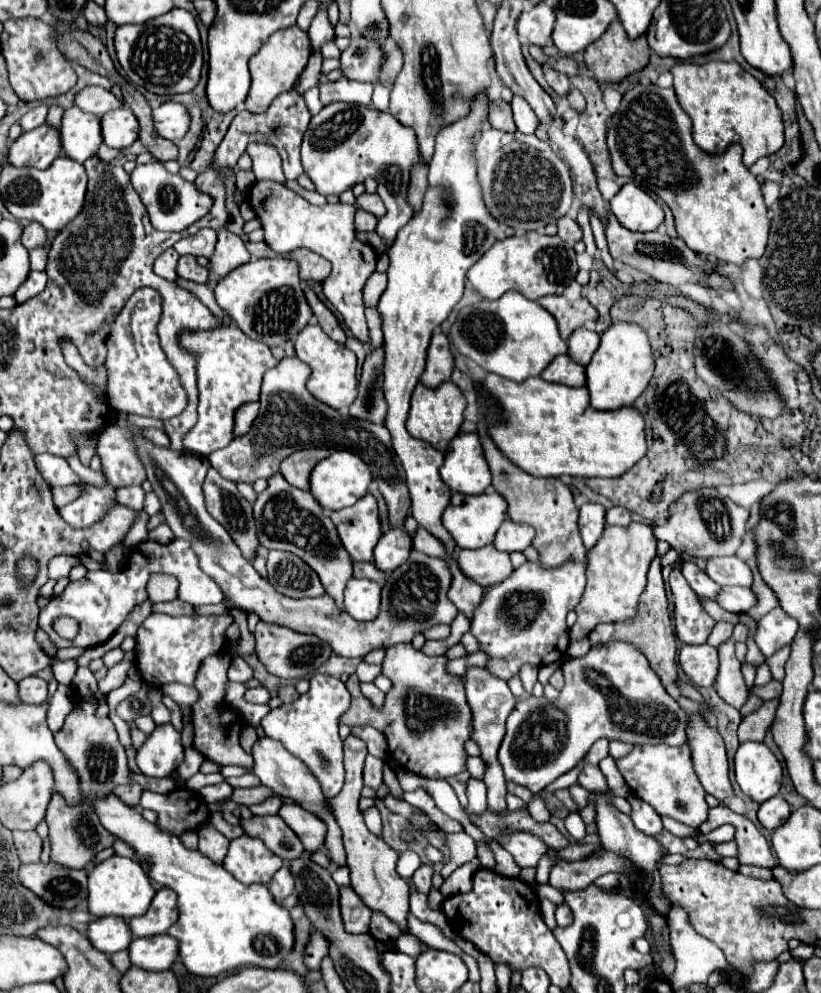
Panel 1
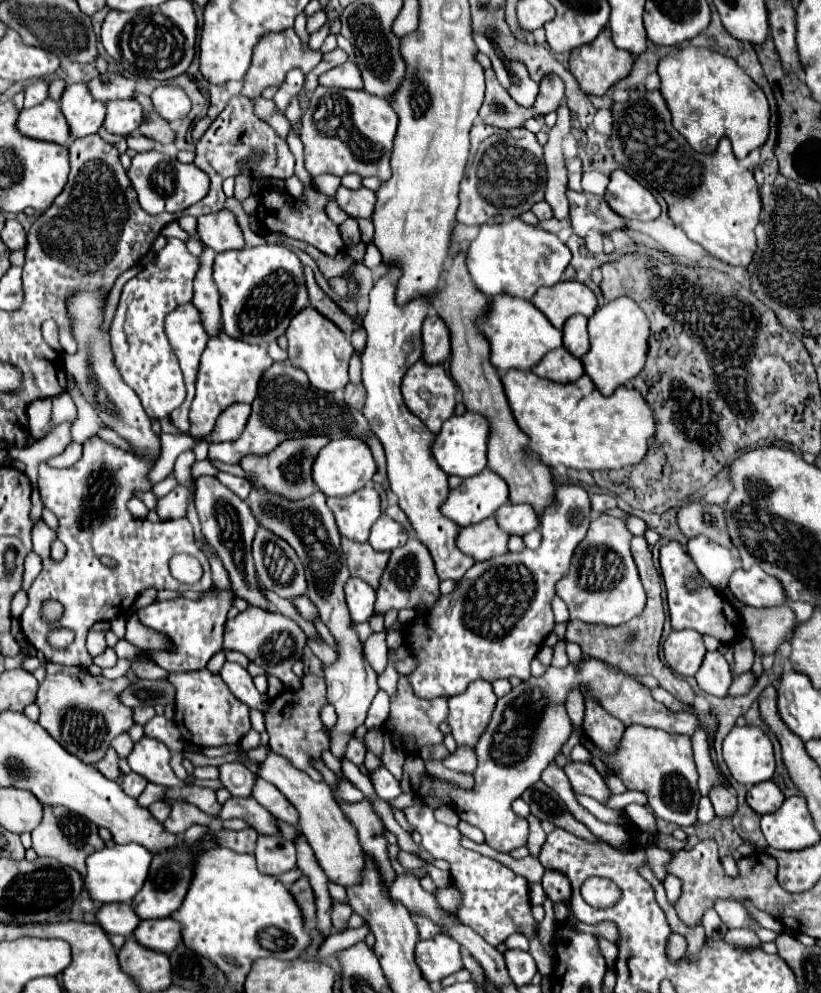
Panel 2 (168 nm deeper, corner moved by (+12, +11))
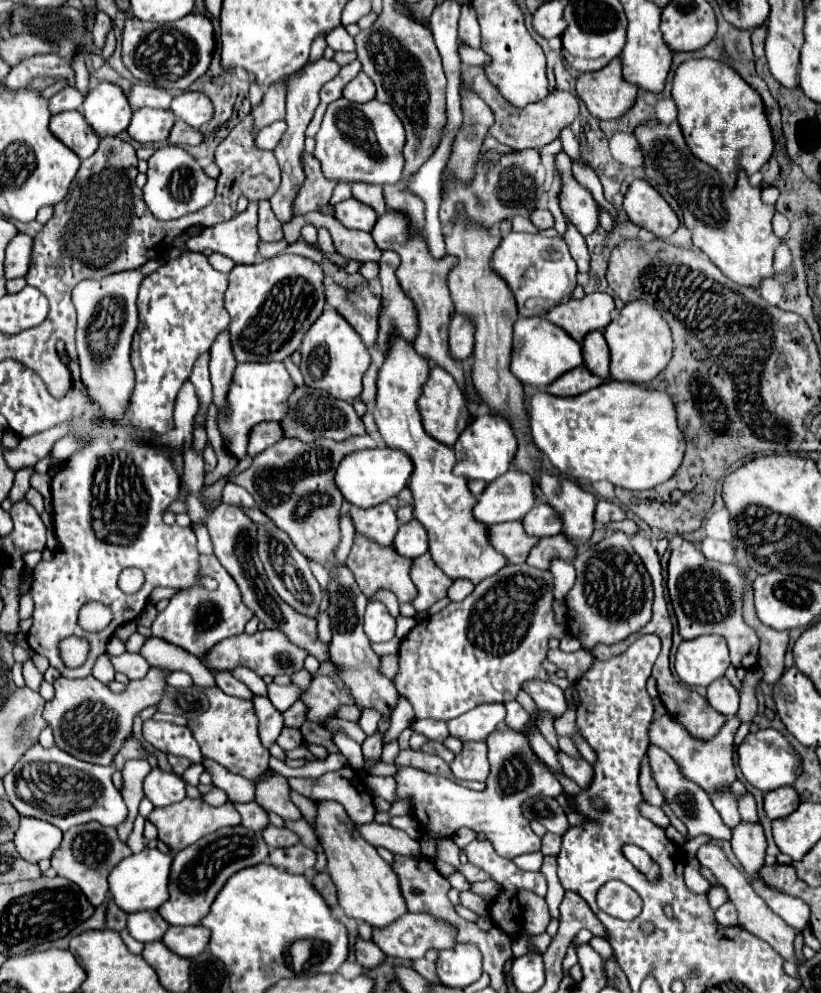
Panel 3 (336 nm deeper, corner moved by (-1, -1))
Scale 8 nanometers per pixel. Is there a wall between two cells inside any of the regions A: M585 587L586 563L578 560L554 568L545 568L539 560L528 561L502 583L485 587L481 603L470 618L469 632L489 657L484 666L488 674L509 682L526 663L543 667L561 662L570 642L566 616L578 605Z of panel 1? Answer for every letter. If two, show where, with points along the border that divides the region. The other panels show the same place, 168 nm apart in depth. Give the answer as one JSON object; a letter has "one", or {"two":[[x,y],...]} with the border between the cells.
{"A":"one"}

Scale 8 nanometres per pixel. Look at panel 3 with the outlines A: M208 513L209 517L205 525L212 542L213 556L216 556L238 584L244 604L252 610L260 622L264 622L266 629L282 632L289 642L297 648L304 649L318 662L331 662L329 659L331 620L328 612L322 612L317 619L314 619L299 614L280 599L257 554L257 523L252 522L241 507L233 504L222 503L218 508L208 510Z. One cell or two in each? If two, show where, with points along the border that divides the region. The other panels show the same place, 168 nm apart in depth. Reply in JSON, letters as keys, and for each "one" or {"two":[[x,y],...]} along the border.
{"A":{"two":[[317,619],[316,633],[328,643]]}}

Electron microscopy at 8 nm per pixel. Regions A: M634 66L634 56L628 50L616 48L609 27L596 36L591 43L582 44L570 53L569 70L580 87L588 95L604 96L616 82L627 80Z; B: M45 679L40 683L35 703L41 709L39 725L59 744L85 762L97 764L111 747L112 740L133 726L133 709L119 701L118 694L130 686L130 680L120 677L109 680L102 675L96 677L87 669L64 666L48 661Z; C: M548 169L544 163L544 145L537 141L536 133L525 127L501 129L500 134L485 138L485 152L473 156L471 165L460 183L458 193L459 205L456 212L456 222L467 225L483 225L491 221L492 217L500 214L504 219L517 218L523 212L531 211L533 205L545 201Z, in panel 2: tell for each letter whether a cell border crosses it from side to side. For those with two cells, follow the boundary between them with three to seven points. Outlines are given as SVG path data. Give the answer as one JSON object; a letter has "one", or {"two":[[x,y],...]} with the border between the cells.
{"A":"one","B":"one","C":"one"}

